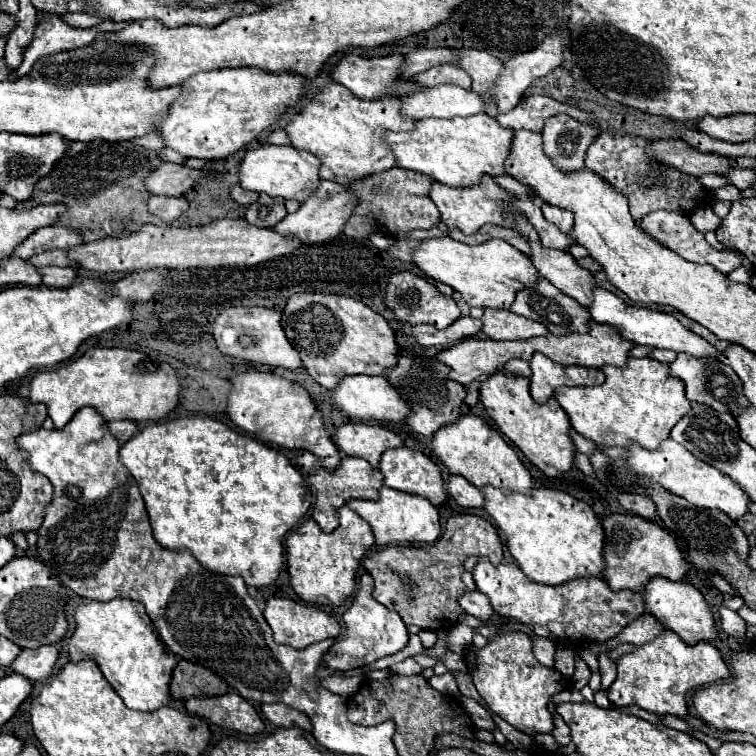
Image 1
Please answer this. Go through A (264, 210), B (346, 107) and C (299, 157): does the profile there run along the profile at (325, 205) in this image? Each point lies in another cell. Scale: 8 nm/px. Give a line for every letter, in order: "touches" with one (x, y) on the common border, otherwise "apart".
A: touches (281, 219)
B: touches (333, 181)
C: touches (312, 192)

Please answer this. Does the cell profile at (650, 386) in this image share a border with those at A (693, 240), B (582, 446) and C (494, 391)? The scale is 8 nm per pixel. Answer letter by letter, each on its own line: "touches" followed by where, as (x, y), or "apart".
A: apart
B: touches (584, 436)
C: touches (564, 411)

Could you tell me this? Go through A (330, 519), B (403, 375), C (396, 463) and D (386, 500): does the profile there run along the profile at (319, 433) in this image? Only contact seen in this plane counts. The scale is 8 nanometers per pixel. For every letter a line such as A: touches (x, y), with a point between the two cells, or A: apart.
A: touches (319, 461)
B: apart
C: apart
D: apart

